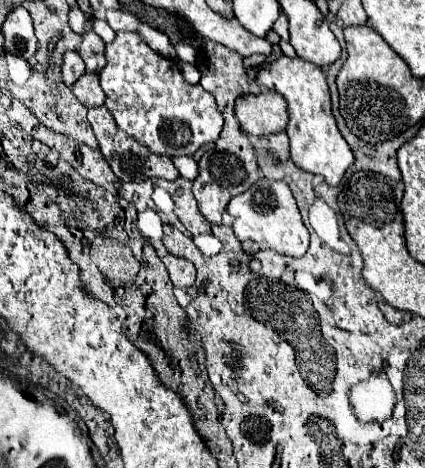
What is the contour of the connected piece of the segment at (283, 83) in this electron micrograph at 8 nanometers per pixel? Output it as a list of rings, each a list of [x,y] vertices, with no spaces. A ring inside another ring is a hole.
[[[279,57],[277,61],[267,63],[265,67],[259,69],[257,83],[263,89],[281,93],[289,103],[287,135],[291,141],[293,161],[309,173],[323,175],[329,185],[339,185],[345,171],[355,163],[355,155],[347,145],[345,137],[341,135],[341,131],[337,129],[337,121],[331,113],[331,99],[325,73],[305,59]]]

